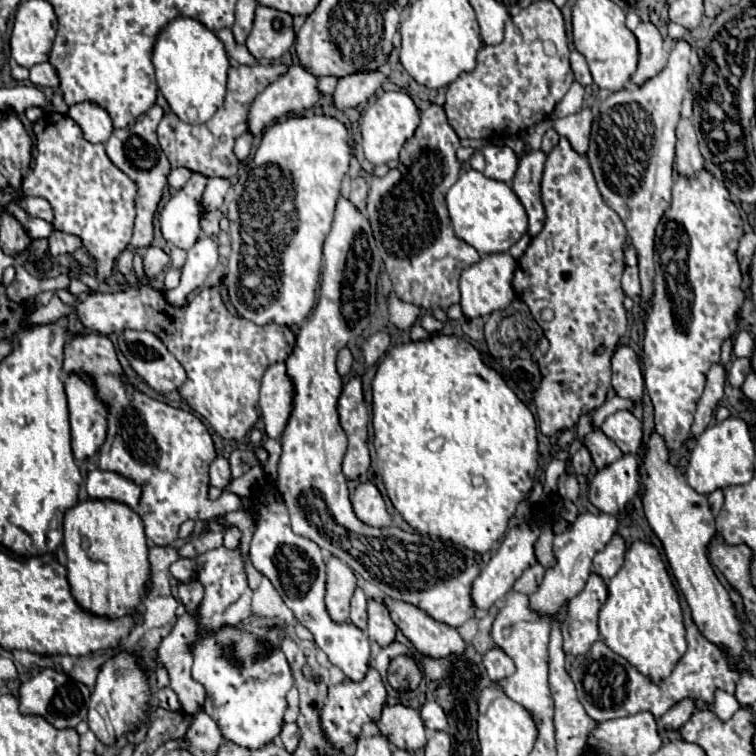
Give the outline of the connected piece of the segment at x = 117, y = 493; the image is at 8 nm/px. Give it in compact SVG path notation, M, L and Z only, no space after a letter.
M94 470L88 474L86 490L88 490L88 498L116 500L130 508L136 508L140 498L140 490L138 486L134 486L134 482L130 482L128 478L122 478L120 474L102 472L102 470Z

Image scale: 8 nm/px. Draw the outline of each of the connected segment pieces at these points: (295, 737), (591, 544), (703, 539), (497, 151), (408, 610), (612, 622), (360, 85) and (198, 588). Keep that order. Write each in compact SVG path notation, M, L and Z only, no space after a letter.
M284 724L280 730L280 740L288 752L294 752L300 740L300 730L296 724Z
M604 512L578 514L576 522L570 524L570 528L566 532L556 534L556 538L554 538L556 566L546 570L544 582L530 596L530 606L548 618L552 614L556 614L564 602L568 602L570 598L574 598L582 590L582 586L586 584L586 578L590 576L590 566L592 566L594 554L604 550L604 546L612 540L616 530L618 530L618 516L616 514L604 514Z
M652 432L646 442L646 452L640 462L640 478L640 498L644 504L644 514L654 534L662 540L666 558L680 590L686 596L696 626L710 642L720 644L726 650L730 664L736 666L736 660L742 652L742 624L738 610L734 610L726 588L716 578L708 560L708 544L714 538L714 516L710 512L706 496L692 490L684 474L670 464L670 450L666 446L666 440L658 432Z
M492 144L484 146L480 152L486 158L484 176L510 184L514 178L514 170L518 166L518 156L508 146L492 146Z
M384 598L384 604L388 606L394 624L420 654L430 658L448 658L452 654L466 652L466 642L456 628L434 622L434 618L426 618L422 610L418 610L416 606L406 606L406 602Z
M634 540L626 550L620 572L608 582L608 600L600 608L600 636L620 656L654 682L670 676L686 652L686 630L678 592L654 544Z
M368 70L368 72L352 72L338 80L338 86L334 90L334 104L340 110L356 108L360 104L366 104L370 96L376 94L376 90L382 86L382 82L388 76L380 70Z
M194 578L190 582L178 582L178 602L186 608L186 614L196 616L204 598L204 586Z

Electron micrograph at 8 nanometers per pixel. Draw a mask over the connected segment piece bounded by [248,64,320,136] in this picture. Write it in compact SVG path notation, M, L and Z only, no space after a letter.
M292 64L286 74L282 74L276 82L272 82L250 106L250 118L248 118L248 128L256 136L260 134L266 126L270 126L274 120L298 114L302 110L312 108L320 100L320 90L318 90L318 78L310 74L302 64Z

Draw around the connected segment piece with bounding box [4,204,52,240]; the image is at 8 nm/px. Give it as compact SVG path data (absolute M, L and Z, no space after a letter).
M6 204L4 210L22 224L22 228L32 236L32 240L42 240L42 238L48 238L48 236L52 234L50 222L46 222L46 220L42 220L42 218L32 218L32 216L28 216L18 204Z

